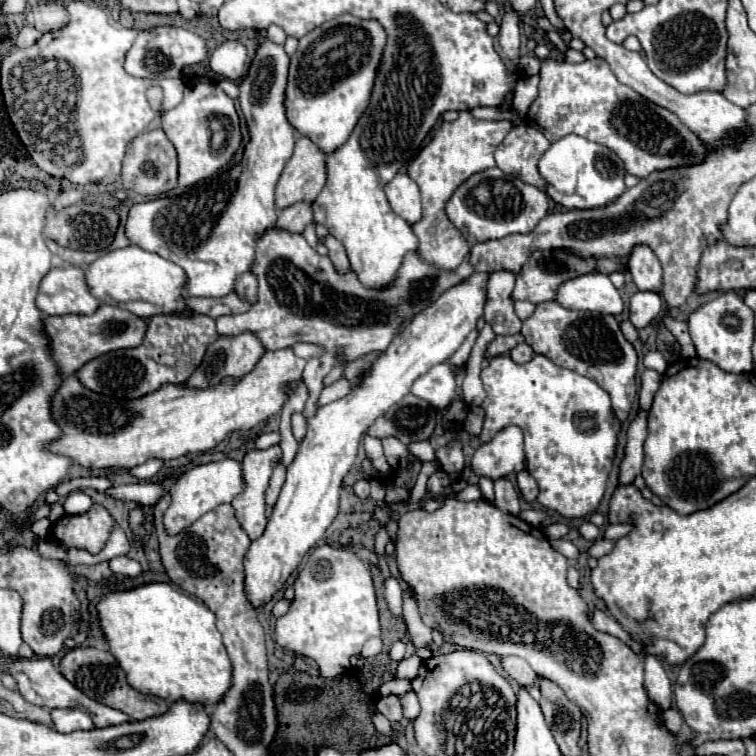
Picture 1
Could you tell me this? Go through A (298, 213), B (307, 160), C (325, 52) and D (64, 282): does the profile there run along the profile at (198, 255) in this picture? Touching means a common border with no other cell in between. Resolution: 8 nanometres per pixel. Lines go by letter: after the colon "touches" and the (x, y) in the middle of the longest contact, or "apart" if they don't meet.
A: touches (277, 217)
B: touches (281, 173)
C: touches (285, 99)
D: apart

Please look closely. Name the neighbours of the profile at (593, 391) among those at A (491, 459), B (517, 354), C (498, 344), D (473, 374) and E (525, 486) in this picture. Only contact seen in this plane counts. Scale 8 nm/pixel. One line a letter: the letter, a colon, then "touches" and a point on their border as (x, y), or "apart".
A: touches (523, 439)
B: touches (518, 362)
C: touches (498, 354)
D: touches (483, 386)
E: touches (535, 482)

